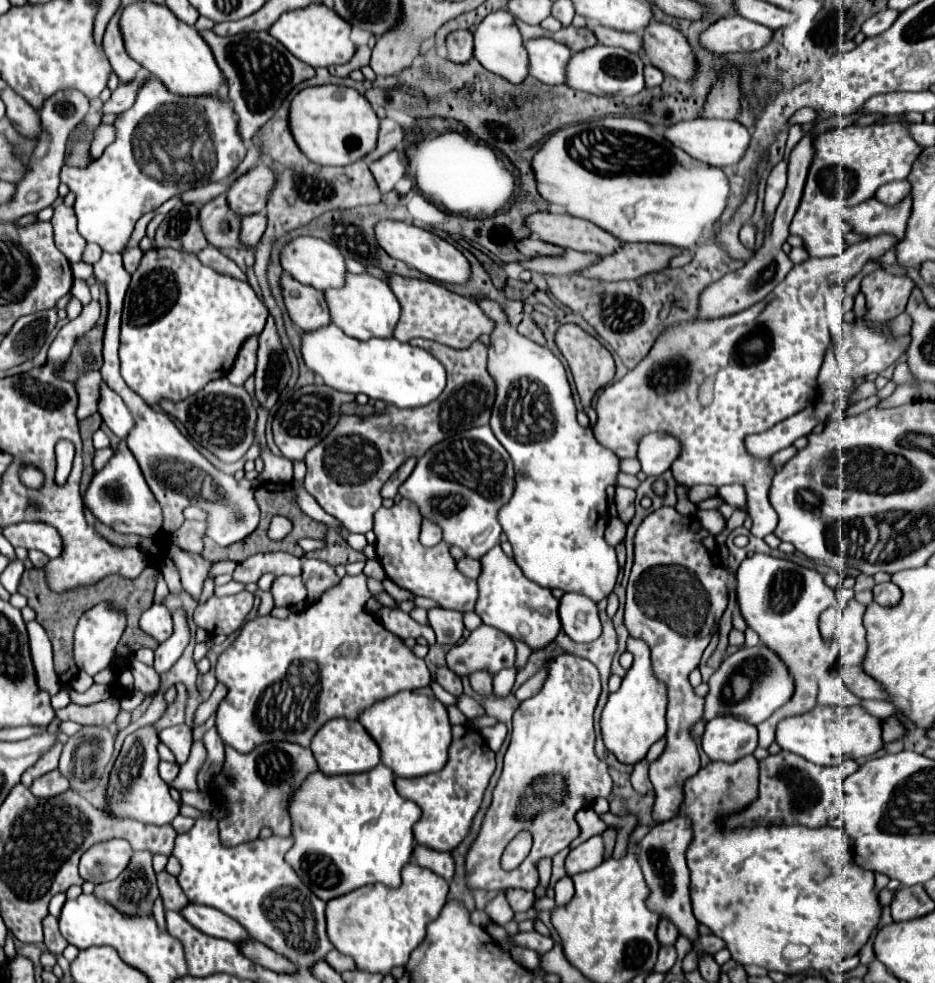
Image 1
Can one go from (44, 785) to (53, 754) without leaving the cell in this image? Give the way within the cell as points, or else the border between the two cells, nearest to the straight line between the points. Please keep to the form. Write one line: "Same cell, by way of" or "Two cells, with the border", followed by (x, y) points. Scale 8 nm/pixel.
Two cells, with the border (29, 787), (33, 783), (33, 780), (36, 780), (39, 776), (44, 776), (45, 774), (47, 774), (47, 772), (52, 772), (53, 770), (58, 769)

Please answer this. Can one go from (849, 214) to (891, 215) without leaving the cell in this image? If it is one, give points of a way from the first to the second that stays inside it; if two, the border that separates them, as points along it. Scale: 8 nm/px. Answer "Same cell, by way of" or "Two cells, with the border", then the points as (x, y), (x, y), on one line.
Same cell, by way of (867, 228)

